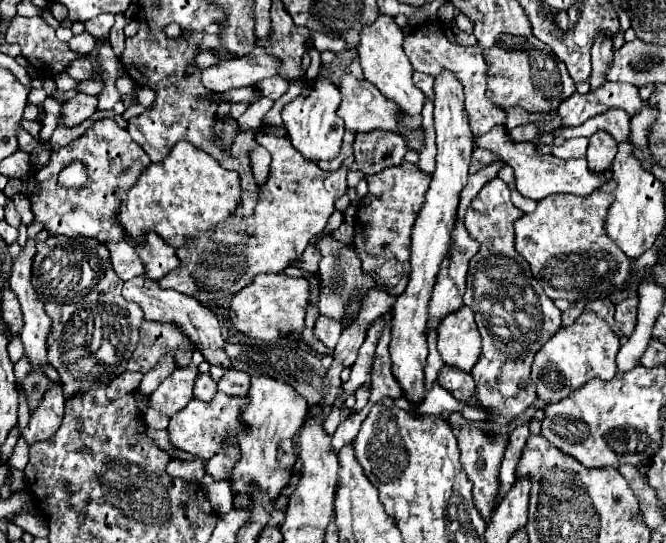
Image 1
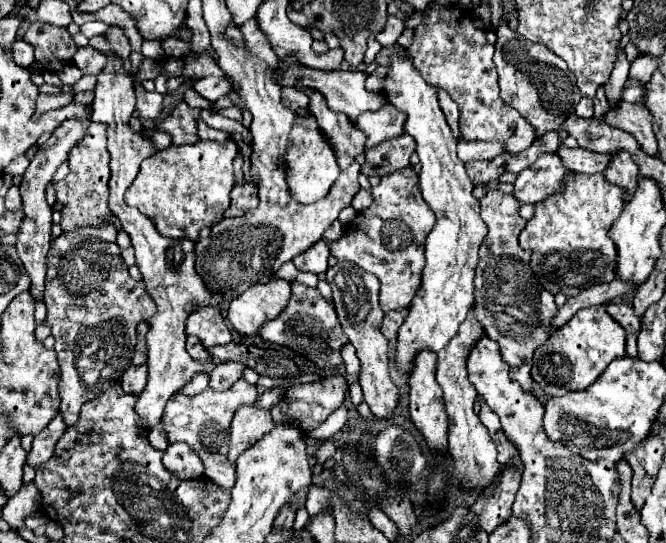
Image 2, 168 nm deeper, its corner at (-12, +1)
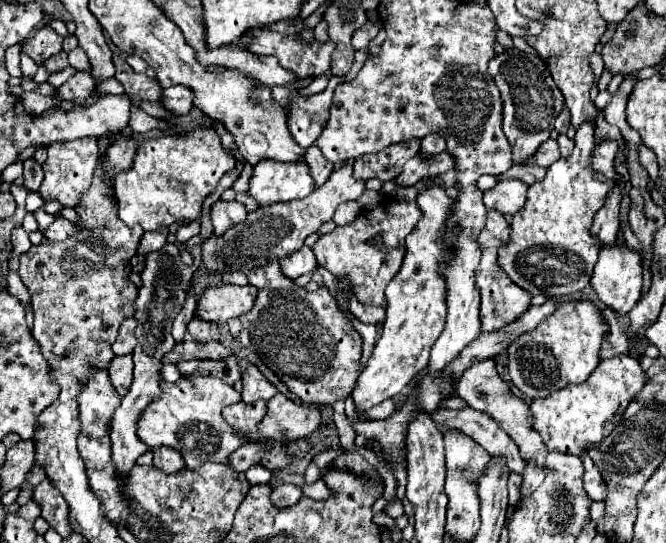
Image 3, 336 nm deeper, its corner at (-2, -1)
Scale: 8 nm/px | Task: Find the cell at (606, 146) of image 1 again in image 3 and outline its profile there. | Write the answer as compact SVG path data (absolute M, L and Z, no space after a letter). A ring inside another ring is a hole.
M620 182L612 194L608 196L606 204L598 210L598 214L594 216L594 238L600 240L602 246L614 246L616 244L616 234L620 228L620 220L618 220L618 210L620 210L620 192L624 190L624 182Z

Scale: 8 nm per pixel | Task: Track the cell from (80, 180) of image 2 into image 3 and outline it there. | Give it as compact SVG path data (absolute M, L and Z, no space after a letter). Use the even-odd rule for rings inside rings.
M78 138L70 142L54 142L48 146L48 160L42 164L44 182L40 186L40 196L44 202L58 200L66 208L76 208L82 192L86 192L92 184L92 174L100 158L96 142L96 138Z

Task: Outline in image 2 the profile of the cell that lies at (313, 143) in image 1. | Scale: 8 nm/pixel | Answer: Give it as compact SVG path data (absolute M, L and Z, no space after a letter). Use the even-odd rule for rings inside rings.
M306 108L298 110L298 120L292 132L292 148L288 150L286 156L286 168L288 168L290 192L302 204L316 202L322 196L326 196L326 192L342 172L340 166L336 164L336 150L332 150L332 144L328 144L324 132L320 132L320 126L316 124L316 116L312 116L310 110Z

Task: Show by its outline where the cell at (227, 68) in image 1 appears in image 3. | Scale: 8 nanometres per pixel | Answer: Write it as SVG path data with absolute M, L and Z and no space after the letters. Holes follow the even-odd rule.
M170 86L162 90L160 104L174 116L188 114L192 110L192 92L186 86Z

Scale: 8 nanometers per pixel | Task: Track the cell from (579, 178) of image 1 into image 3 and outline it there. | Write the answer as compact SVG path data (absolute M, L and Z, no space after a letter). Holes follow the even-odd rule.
M502 180L484 192L484 206L500 214L516 214L526 202L526 190L528 186L520 180Z

